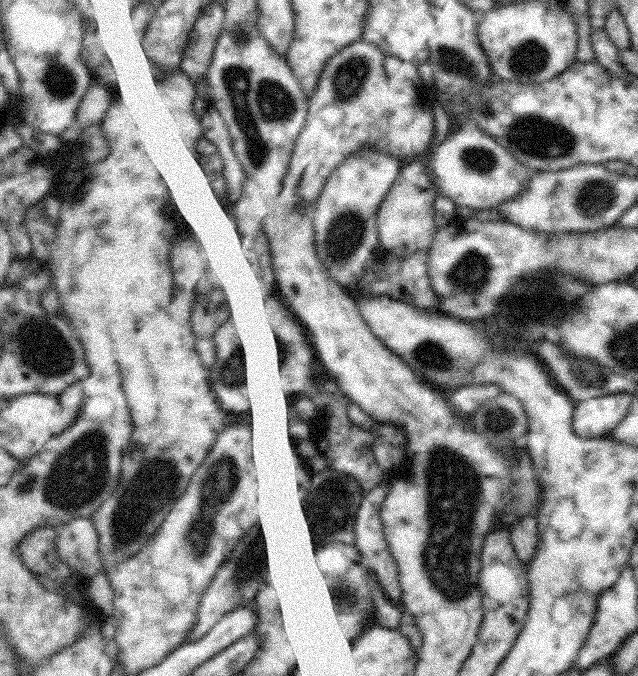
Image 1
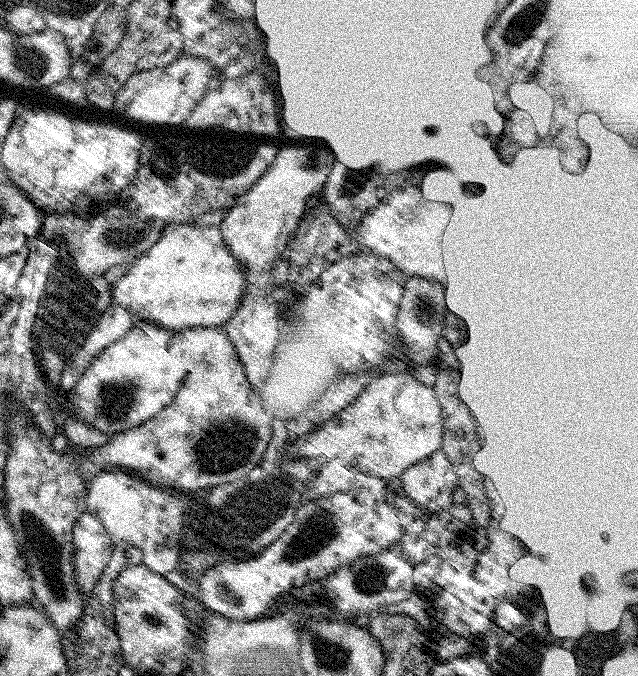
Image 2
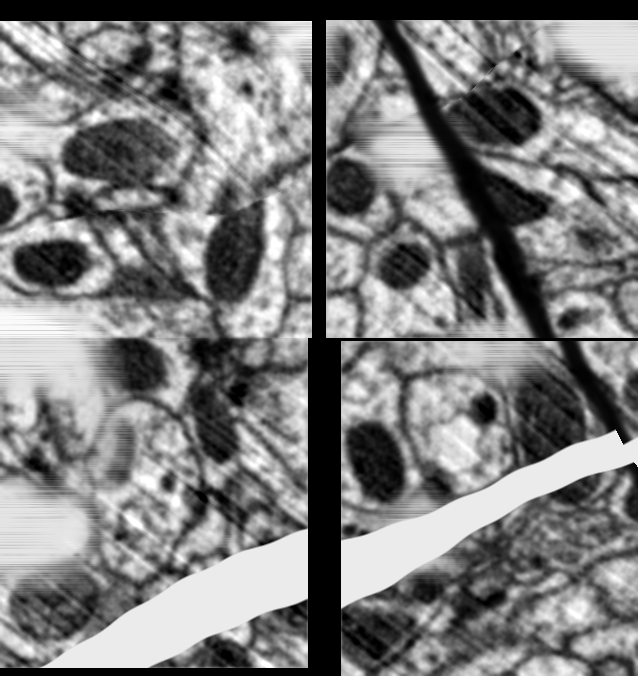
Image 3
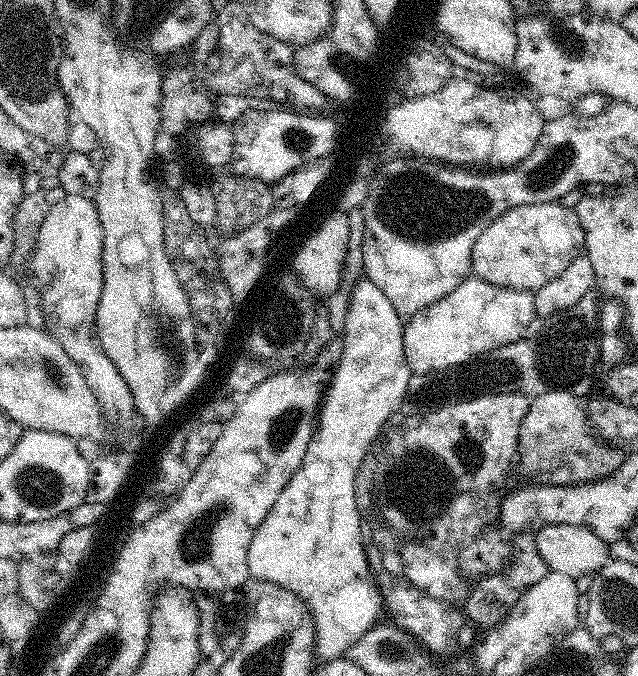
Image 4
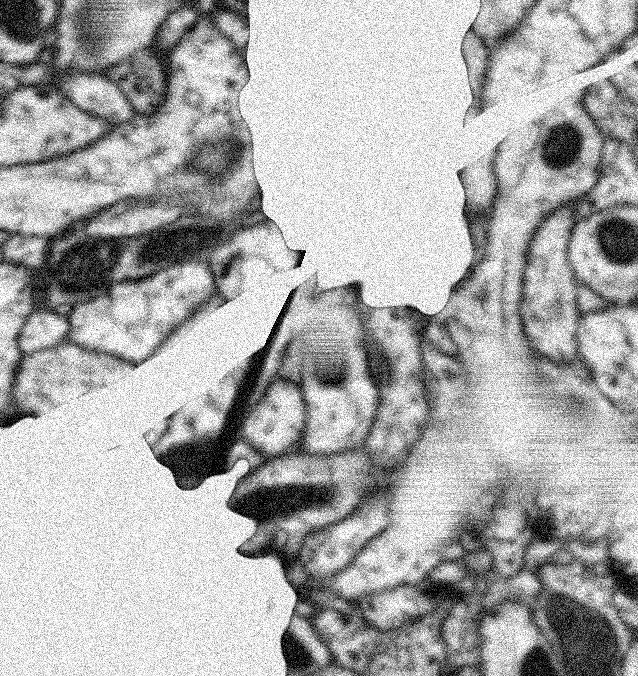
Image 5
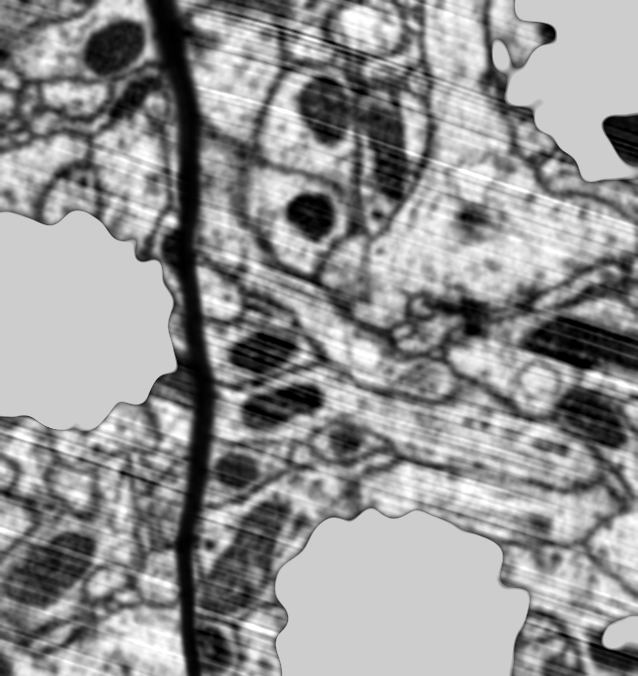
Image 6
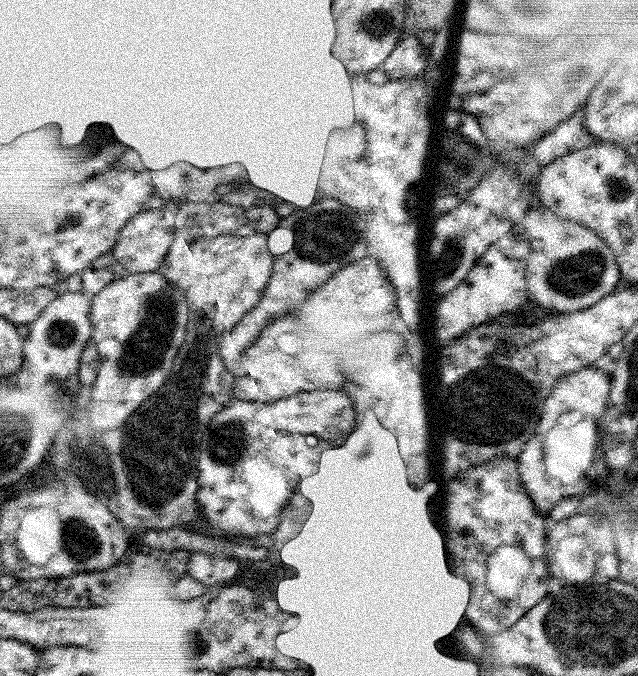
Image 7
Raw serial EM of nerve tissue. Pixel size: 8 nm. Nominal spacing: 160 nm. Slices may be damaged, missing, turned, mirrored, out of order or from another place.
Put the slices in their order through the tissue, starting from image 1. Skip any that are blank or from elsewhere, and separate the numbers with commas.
1, 6, 5, 4, 2, 7, 3

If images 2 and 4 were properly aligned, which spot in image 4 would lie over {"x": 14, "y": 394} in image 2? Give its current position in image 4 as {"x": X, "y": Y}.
{"x": 625, "y": 242}

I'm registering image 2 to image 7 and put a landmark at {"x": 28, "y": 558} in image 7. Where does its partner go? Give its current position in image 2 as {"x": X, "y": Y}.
{"x": 157, "y": 673}

